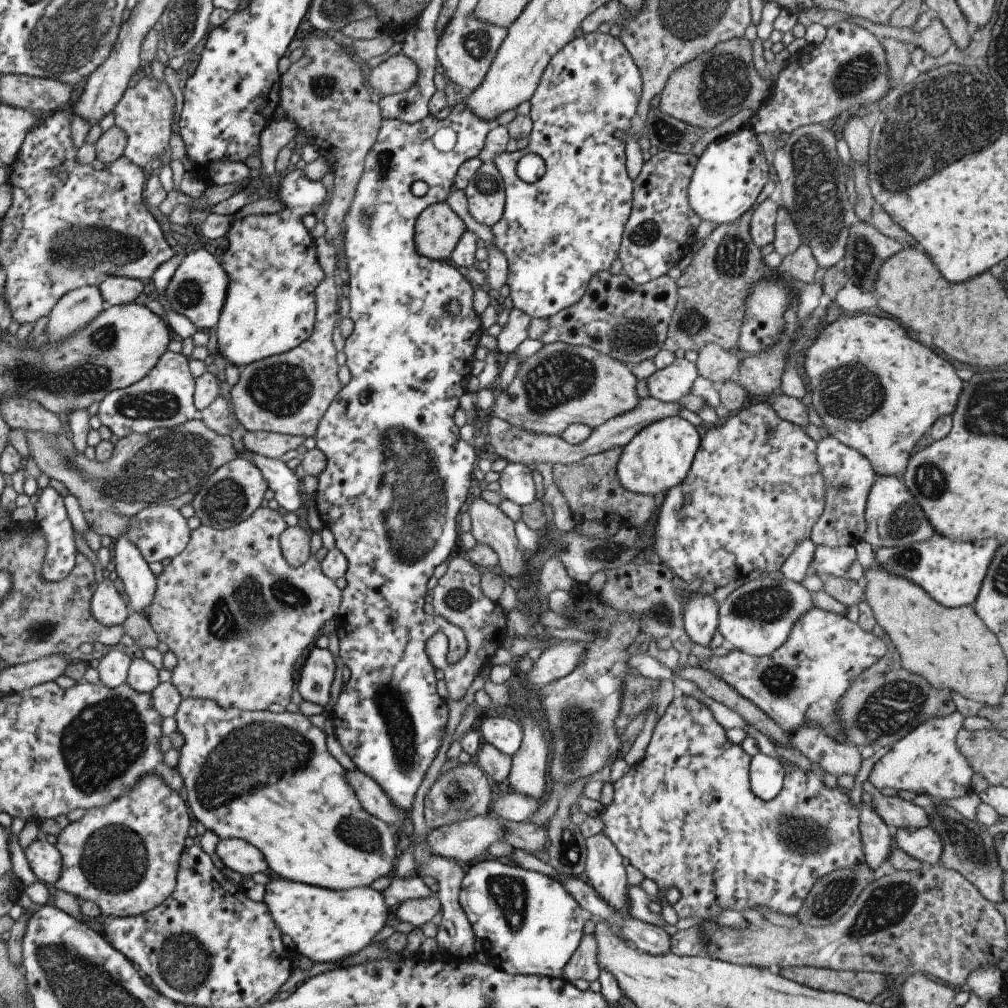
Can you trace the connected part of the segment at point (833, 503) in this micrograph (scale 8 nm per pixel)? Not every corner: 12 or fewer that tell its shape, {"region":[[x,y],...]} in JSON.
{"region":[[828,435],[815,456],[825,482],[815,547],[854,546],[877,476],[863,454]]}

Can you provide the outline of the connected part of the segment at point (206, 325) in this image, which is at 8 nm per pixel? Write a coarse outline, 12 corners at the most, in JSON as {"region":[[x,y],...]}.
{"region":[[200,246],[164,291],[197,331],[217,324],[227,274]]}

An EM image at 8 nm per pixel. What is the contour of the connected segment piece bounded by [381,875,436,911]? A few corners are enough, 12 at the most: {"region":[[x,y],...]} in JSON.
{"region":[[390,875],[381,892],[390,911],[407,900],[436,896],[416,875]]}

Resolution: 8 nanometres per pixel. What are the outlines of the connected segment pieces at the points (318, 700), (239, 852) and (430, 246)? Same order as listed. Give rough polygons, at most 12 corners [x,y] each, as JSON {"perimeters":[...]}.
{"perimeters":[[[314,647],[299,672],[303,701],[327,706],[335,665]],[[221,839],[214,852],[238,874],[268,874],[261,852],[244,840]],[[445,201],[415,220],[413,244],[429,260],[449,262],[465,230]]]}

